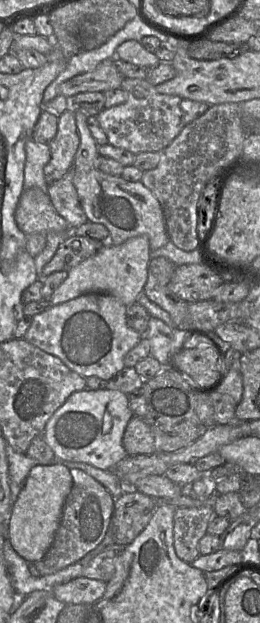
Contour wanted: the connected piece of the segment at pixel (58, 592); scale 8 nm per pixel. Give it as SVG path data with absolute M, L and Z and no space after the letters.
M78 577L66 583L56 585L53 596L67 604L93 604L100 600L106 591L108 582Z

